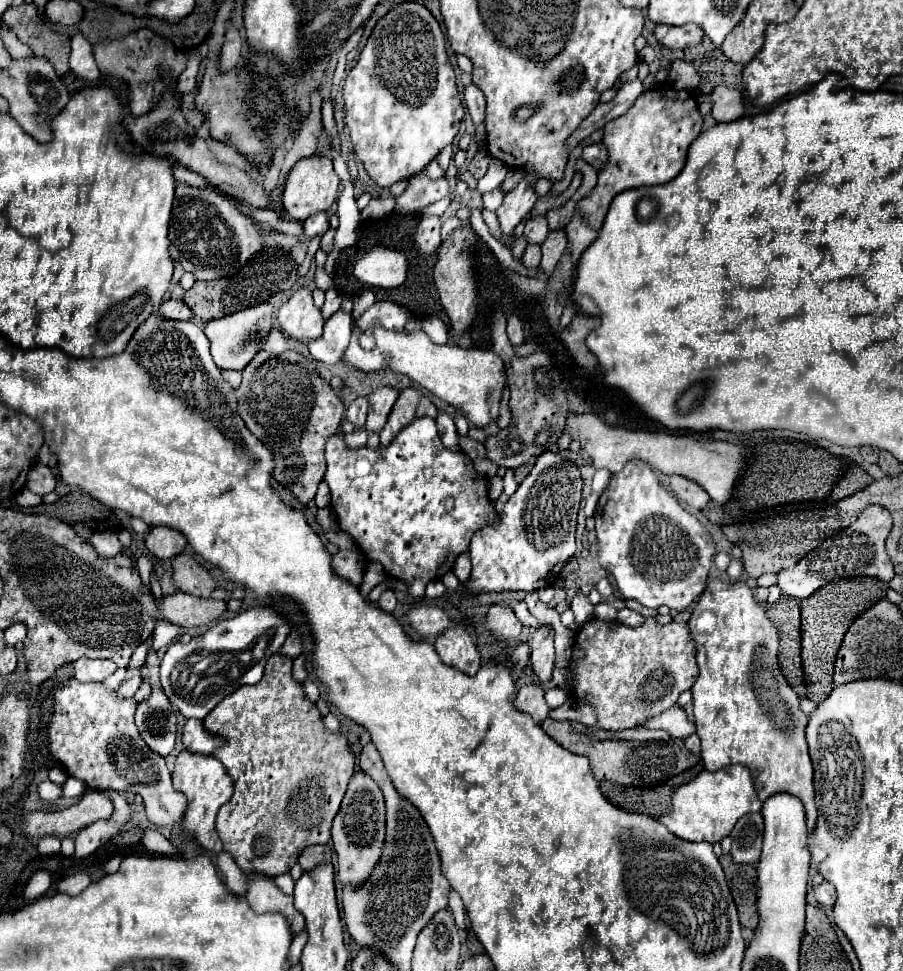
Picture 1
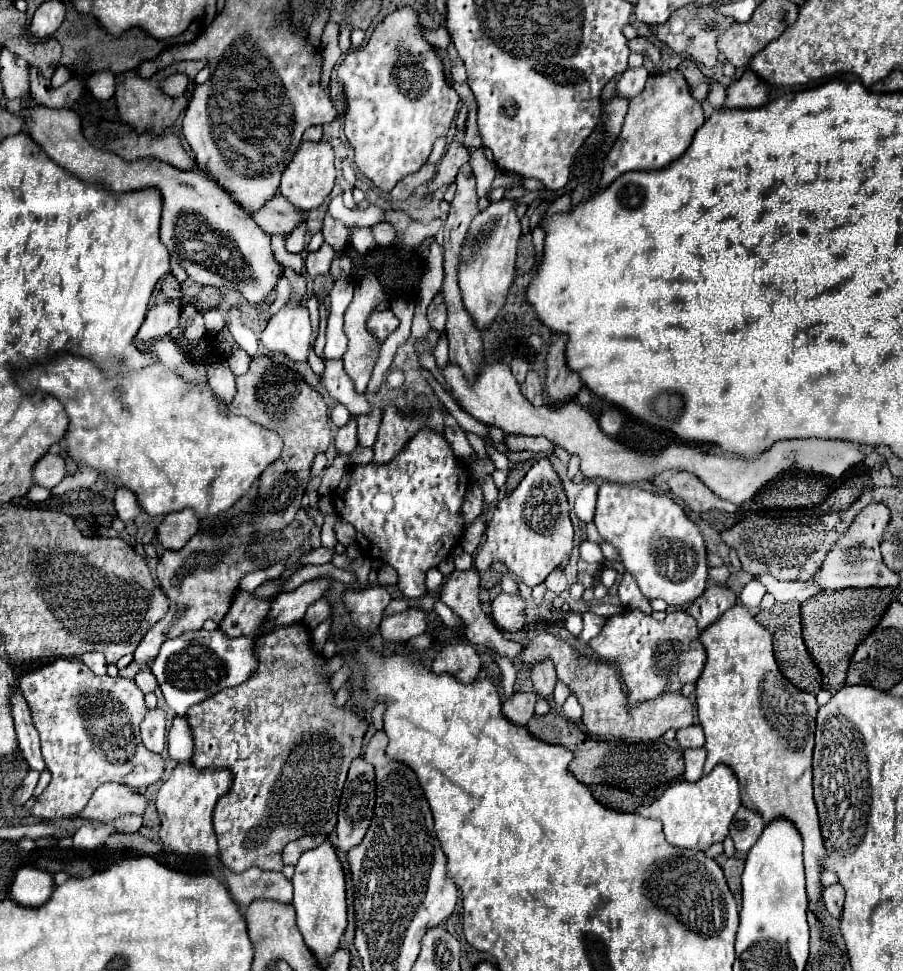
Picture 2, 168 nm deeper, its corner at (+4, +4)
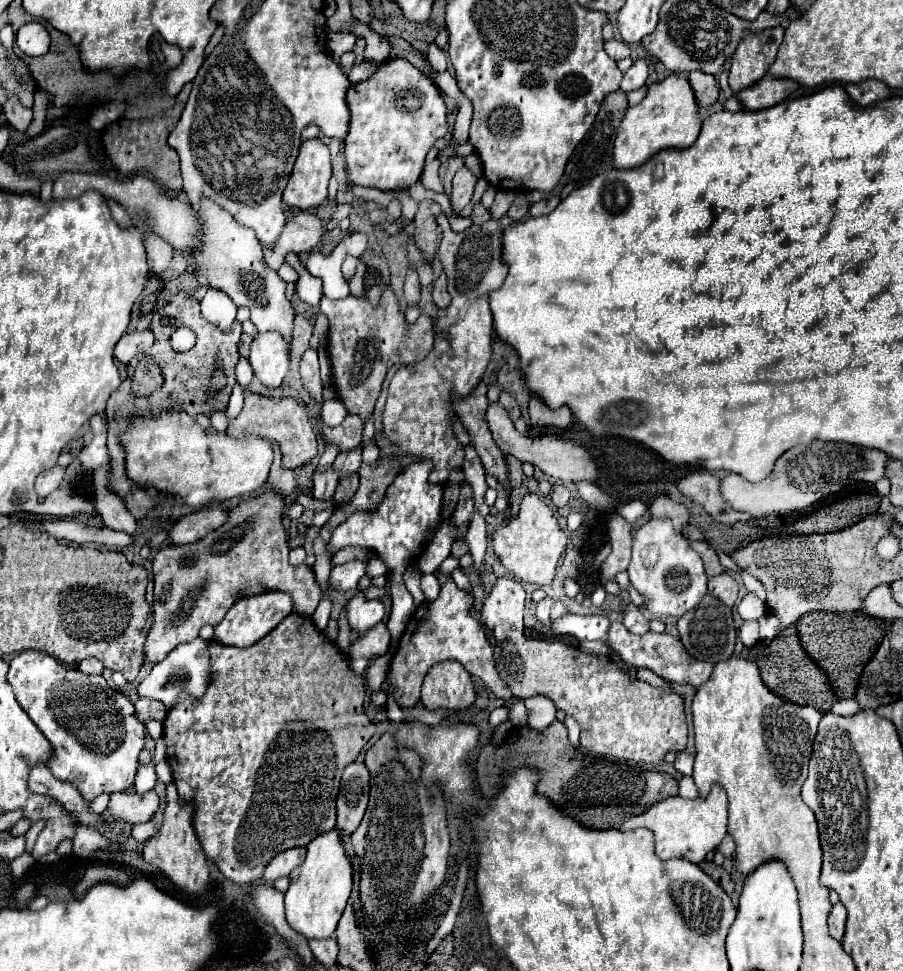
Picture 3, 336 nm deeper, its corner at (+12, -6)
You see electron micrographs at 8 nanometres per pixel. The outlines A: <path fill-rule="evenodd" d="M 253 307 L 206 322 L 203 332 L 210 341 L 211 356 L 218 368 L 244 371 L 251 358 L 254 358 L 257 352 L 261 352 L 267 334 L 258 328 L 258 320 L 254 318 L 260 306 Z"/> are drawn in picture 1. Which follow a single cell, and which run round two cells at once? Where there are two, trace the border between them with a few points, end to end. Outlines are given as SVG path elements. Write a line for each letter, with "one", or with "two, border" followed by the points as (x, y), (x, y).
A: one

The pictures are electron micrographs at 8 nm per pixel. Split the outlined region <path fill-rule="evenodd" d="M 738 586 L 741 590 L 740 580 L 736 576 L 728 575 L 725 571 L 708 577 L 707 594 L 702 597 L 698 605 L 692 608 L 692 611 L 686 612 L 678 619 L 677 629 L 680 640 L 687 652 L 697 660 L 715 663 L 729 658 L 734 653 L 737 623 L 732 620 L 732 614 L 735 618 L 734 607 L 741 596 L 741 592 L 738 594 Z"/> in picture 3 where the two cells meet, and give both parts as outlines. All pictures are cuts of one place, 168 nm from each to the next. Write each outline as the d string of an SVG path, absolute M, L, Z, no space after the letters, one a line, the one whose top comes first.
M723 571L723 573L708 577L707 593L724 602L730 609L734 609L741 596L741 592L738 594L738 586L741 590L740 580Z
M710 593L705 594L701 602L692 608L692 611L686 612L678 619L679 637L687 652L697 660L709 663L729 658L735 651L734 645L737 639L735 631L737 623L732 620L732 614L735 618L734 609L730 609Z

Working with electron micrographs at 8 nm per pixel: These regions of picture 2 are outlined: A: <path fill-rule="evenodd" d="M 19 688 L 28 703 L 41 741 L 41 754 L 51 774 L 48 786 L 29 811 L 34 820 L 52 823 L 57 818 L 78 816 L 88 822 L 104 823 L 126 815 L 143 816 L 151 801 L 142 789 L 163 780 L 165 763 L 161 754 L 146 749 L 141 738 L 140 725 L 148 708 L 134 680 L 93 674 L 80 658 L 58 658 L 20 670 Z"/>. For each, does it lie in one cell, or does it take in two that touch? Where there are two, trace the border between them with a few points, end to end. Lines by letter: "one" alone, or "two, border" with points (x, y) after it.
A: two, border (141, 789), (115, 781), (105, 781), (91, 793), (91, 796), (77, 815)

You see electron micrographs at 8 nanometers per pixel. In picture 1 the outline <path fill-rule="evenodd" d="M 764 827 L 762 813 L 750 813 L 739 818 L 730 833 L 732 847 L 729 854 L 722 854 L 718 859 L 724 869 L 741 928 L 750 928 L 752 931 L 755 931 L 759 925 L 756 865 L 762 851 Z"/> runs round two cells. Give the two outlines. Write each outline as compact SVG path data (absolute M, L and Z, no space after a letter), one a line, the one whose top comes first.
M750 813L739 818L730 833L732 847L729 855L734 863L757 865L762 851L764 827L762 813Z
M722 854L718 861L724 869L741 928L750 928L755 931L759 925L757 867L734 863L729 854Z

